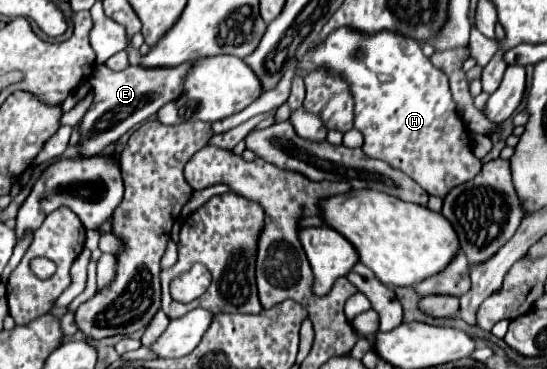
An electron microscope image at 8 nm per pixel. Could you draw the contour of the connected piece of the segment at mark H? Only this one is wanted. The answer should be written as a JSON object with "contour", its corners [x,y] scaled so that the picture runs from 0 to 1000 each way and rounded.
{"contour":[[[644,70],[607,81],[592,114],[570,125],[541,168],[541,184],[527,190],[527,201],[519,201],[497,244],[486,244],[475,271],[453,287],[453,298],[391,331],[391,363],[410,363],[468,309],[508,293],[523,276],[534,217],[559,211],[581,184],[596,184],[611,211],[625,211],[636,228],[647,266],[647,347],[665,363],[662,407],[676,428],[709,439],[717,455],[746,472],[782,526],[804,537],[819,526],[826,504],[856,493],[878,466],[881,439],[856,396],[852,341],[834,304],[819,206],[790,179],[761,108],[713,81],[687,92],[662,92]]]}

